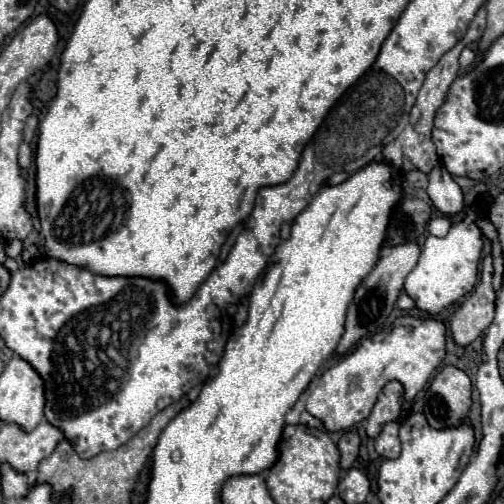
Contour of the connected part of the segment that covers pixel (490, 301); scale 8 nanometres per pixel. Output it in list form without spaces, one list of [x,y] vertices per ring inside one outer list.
[[[483,256],[479,284],[451,318],[451,336],[457,346],[469,346],[493,322],[495,290],[491,286],[491,274],[491,256]]]

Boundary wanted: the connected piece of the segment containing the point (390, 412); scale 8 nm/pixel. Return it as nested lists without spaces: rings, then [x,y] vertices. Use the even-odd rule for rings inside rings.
[[[387,382],[383,390],[379,392],[377,404],[371,410],[371,416],[367,418],[367,436],[375,438],[381,432],[381,426],[387,422],[393,422],[399,416],[403,402],[403,386],[399,382]]]

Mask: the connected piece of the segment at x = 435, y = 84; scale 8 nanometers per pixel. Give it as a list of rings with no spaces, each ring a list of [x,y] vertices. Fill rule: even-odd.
[[[481,6],[481,8],[477,10],[475,18],[471,20],[471,24],[469,24],[469,28],[467,28],[467,34],[465,34],[447,54],[443,54],[441,60],[427,72],[427,78],[425,78],[421,90],[419,90],[419,96],[417,96],[417,100],[415,100],[415,106],[411,108],[409,124],[407,124],[407,128],[403,130],[403,134],[401,134],[399,140],[401,140],[401,144],[403,144],[403,154],[405,154],[421,172],[425,172],[425,174],[439,162],[439,160],[437,160],[437,152],[435,152],[435,144],[433,144],[433,140],[431,140],[431,128],[433,128],[435,110],[443,104],[445,94],[447,94],[451,82],[453,82],[453,80],[457,78],[457,74],[459,74],[459,54],[461,54],[461,50],[463,50],[467,44],[479,40],[479,38],[483,36],[483,30],[485,30],[485,6]]]

